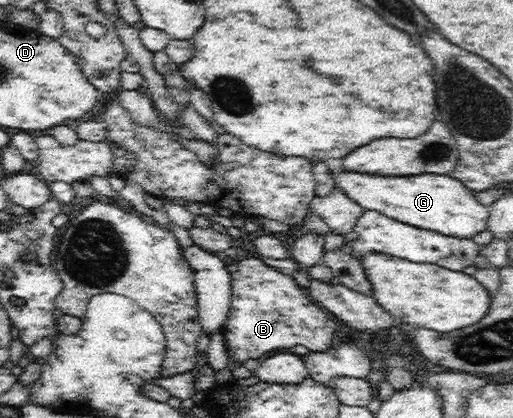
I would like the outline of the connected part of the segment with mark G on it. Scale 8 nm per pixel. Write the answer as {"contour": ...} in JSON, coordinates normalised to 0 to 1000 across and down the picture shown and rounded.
{"contour":[[[669,407],[653,416],[653,438],[659,452],[671,457],[674,469],[686,474],[712,502],[735,505],[764,524],[776,524],[780,531],[788,529],[788,536],[799,541],[842,548],[842,553],[897,572],[916,572],[949,550],[953,505],[947,502],[947,493],[932,483],[924,462],[906,447],[904,438],[877,419],[830,414],[830,419],[815,419],[815,423],[725,423],[713,414],[678,414]]]}

